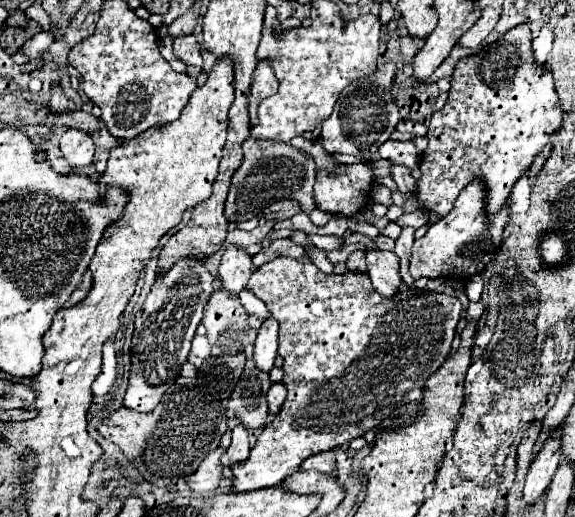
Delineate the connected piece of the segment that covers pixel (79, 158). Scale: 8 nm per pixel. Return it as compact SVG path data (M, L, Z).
M70 128L60 138L60 150L72 168L84 168L84 166L90 166L92 162L94 142L90 134Z

